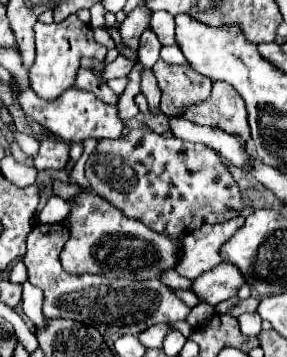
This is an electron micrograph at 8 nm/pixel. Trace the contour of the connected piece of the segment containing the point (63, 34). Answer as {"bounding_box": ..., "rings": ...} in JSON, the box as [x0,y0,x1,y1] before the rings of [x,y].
{"bounding_box":[28,16,108,100],"rings":[[[68,16],[64,22],[60,24],[52,22],[48,26],[42,22],[36,22],[34,32],[36,32],[36,60],[28,76],[30,76],[32,90],[44,100],[56,100],[58,96],[62,96],[62,92],[66,92],[68,88],[74,88],[82,58],[96,58],[98,62],[104,62],[108,52],[104,46],[100,46],[94,40],[92,28],[86,22],[78,20],[78,16]]]}

